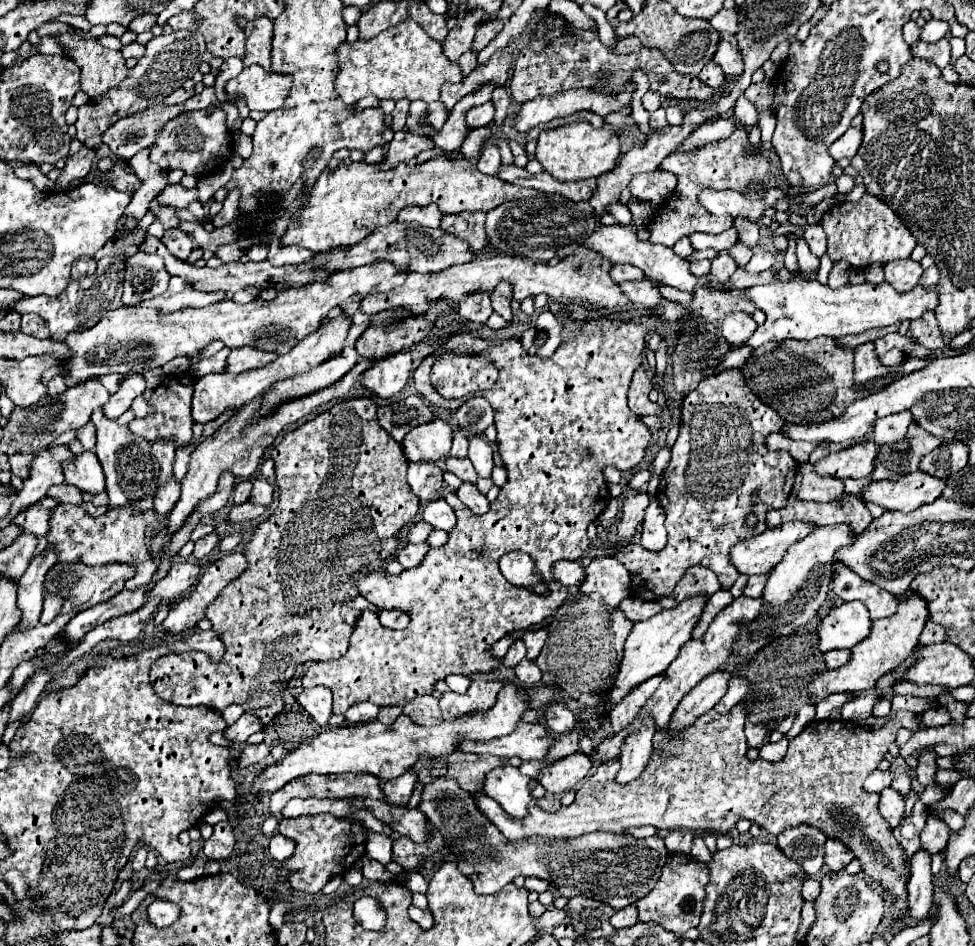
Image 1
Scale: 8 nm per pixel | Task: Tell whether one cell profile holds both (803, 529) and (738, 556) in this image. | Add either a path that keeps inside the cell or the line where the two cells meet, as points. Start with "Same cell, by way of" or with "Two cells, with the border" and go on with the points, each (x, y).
Same cell, by way of (755, 549)

